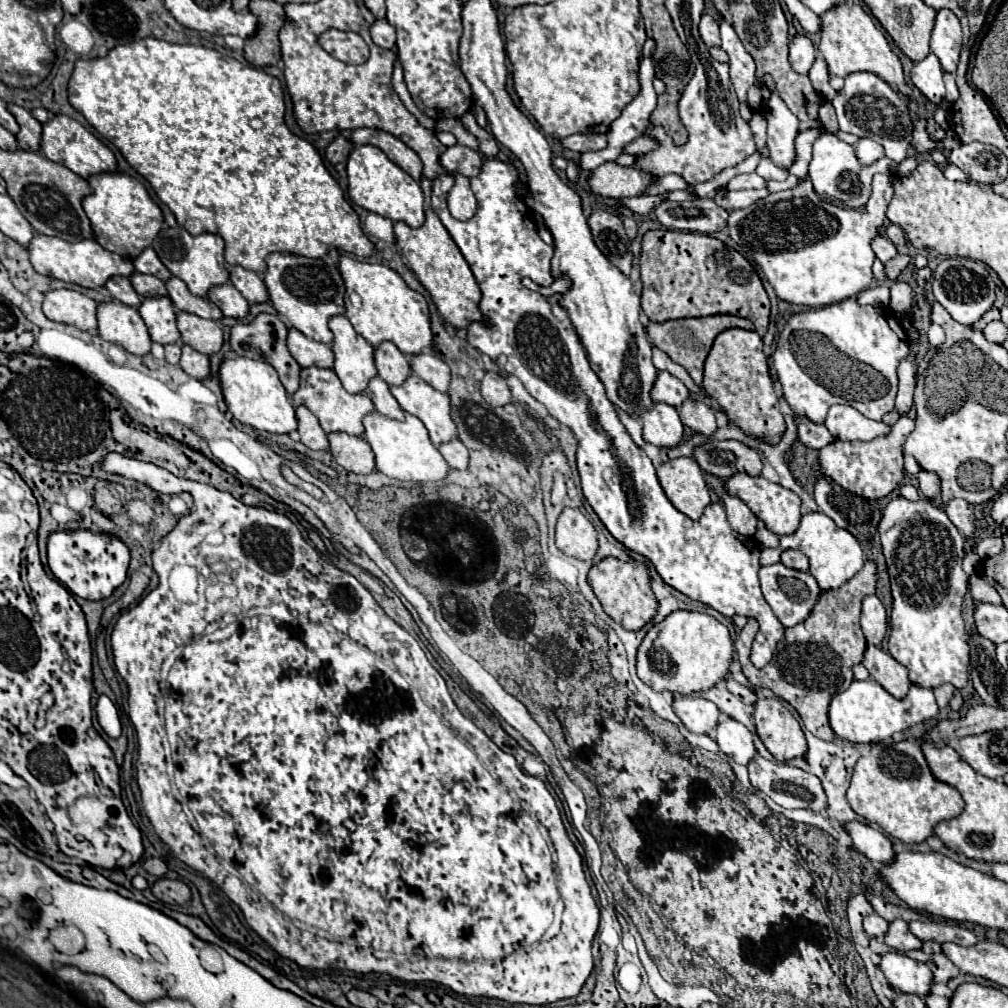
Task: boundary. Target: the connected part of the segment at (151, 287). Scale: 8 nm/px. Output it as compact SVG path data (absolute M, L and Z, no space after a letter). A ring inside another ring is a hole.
M134 273L130 277L132 287L138 291L138 295L142 297L166 297L166 283L160 281L154 275L142 275L142 273Z

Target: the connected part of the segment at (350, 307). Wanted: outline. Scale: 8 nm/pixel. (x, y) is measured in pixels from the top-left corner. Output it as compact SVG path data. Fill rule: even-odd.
M342 255L340 273L346 283L346 317L370 345L378 347L380 343L390 341L404 355L420 355L424 349L434 347L428 301L420 293L412 291L394 269Z

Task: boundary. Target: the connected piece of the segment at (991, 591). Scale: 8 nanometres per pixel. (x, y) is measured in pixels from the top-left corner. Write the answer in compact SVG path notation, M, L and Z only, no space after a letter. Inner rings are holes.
M978 573L970 577L970 595L974 603L1000 603L998 591L990 583L986 583Z

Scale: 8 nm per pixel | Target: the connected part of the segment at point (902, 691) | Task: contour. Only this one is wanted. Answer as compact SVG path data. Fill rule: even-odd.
M868 645L862 663L870 671L870 677L878 681L890 695L902 699L908 693L910 689L908 671L890 653L882 651L880 647Z

